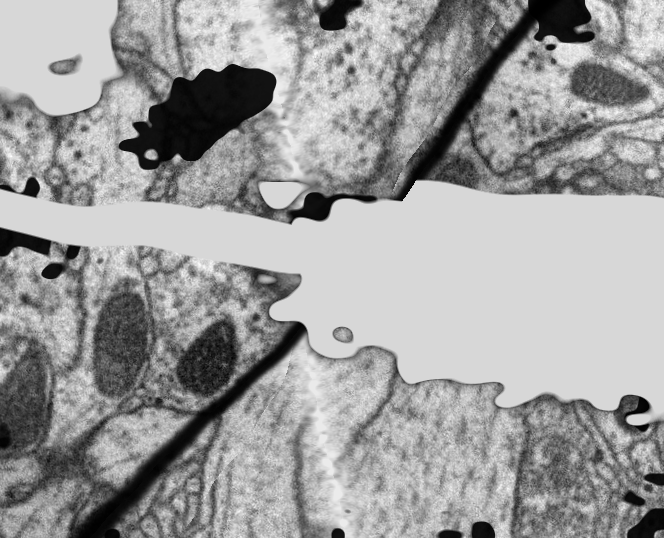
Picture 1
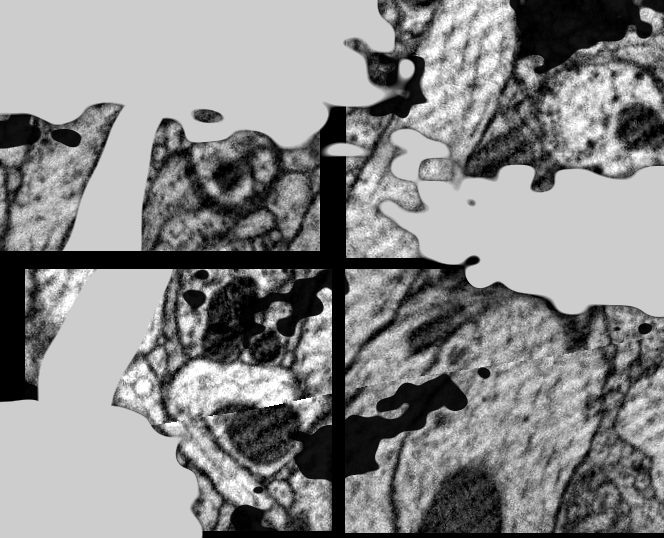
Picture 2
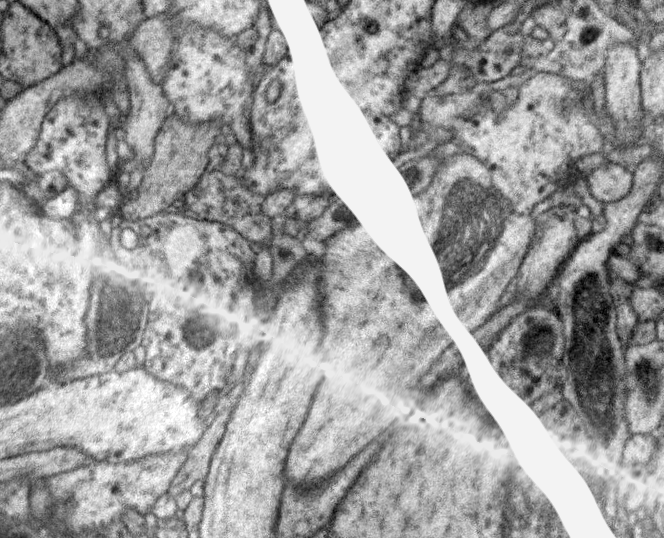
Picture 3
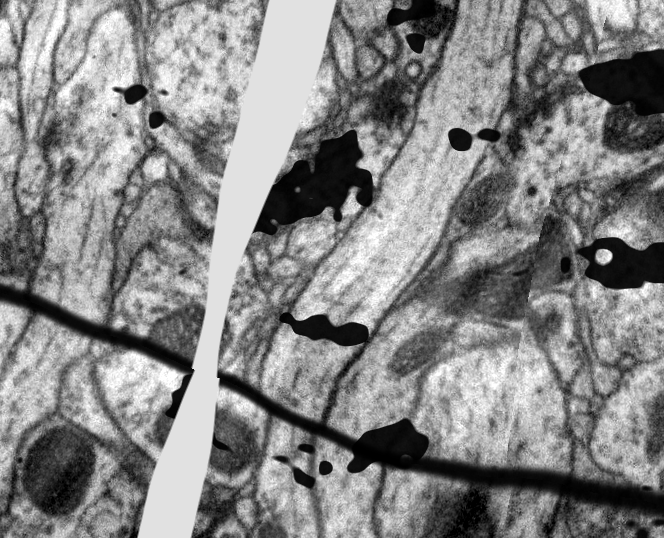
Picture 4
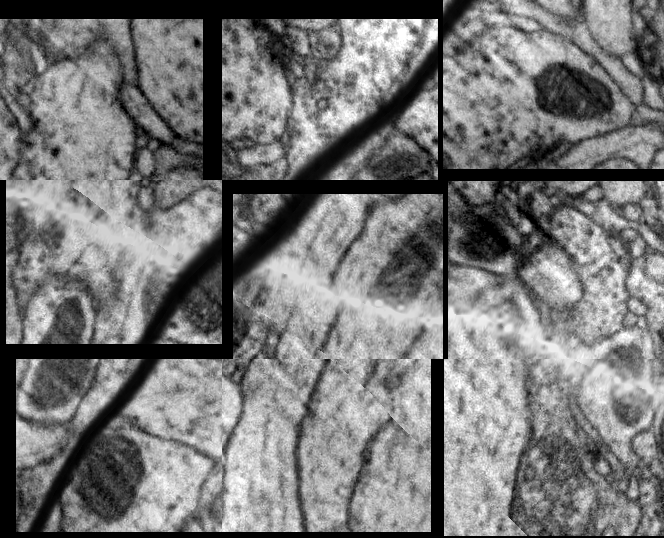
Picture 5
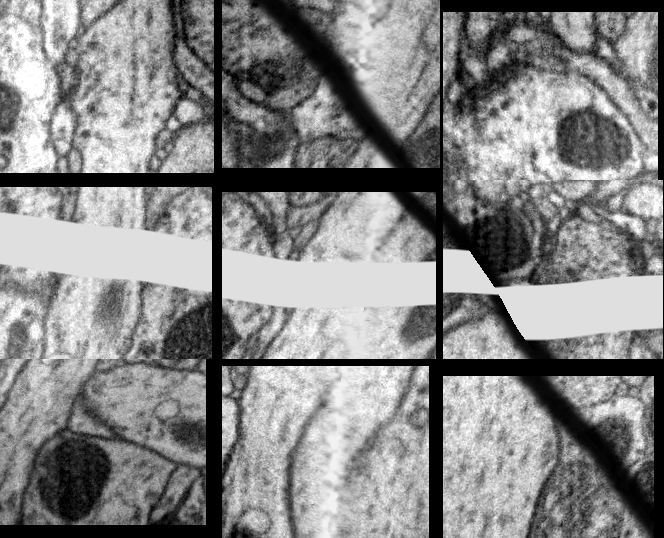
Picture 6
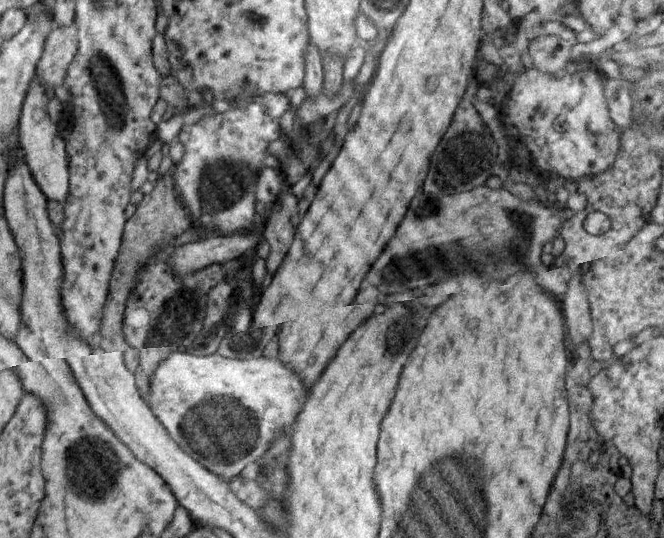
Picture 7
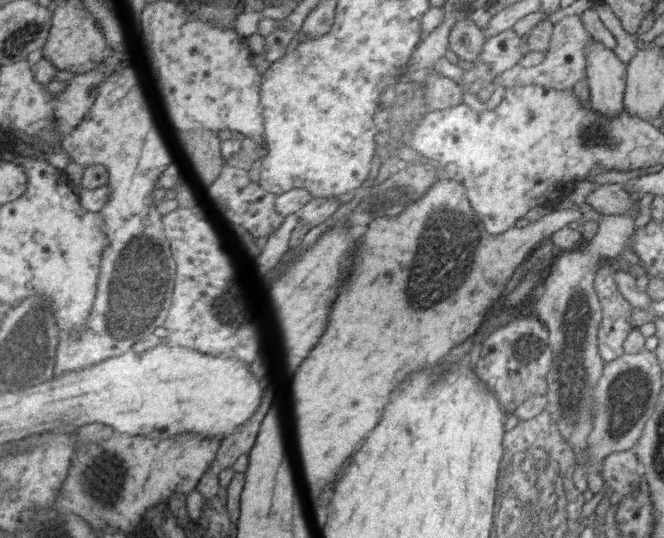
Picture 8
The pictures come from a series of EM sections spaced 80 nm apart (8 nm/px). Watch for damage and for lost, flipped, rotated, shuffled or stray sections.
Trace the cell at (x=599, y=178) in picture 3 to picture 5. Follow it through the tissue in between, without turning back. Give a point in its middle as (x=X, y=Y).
(x=620, y=188)

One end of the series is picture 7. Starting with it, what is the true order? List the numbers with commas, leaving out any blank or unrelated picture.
7, 2, 4, 6, 5, 1, 8, 3

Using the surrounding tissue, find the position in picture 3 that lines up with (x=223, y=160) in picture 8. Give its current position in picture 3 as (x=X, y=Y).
(x=208, y=162)

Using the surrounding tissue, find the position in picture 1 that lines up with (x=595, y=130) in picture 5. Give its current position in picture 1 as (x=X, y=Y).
(x=626, y=116)

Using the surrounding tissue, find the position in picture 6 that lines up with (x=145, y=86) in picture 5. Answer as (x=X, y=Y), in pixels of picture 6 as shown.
(x=189, y=33)

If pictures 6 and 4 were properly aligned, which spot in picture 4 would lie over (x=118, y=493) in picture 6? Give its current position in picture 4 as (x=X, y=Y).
(x=105, y=494)

